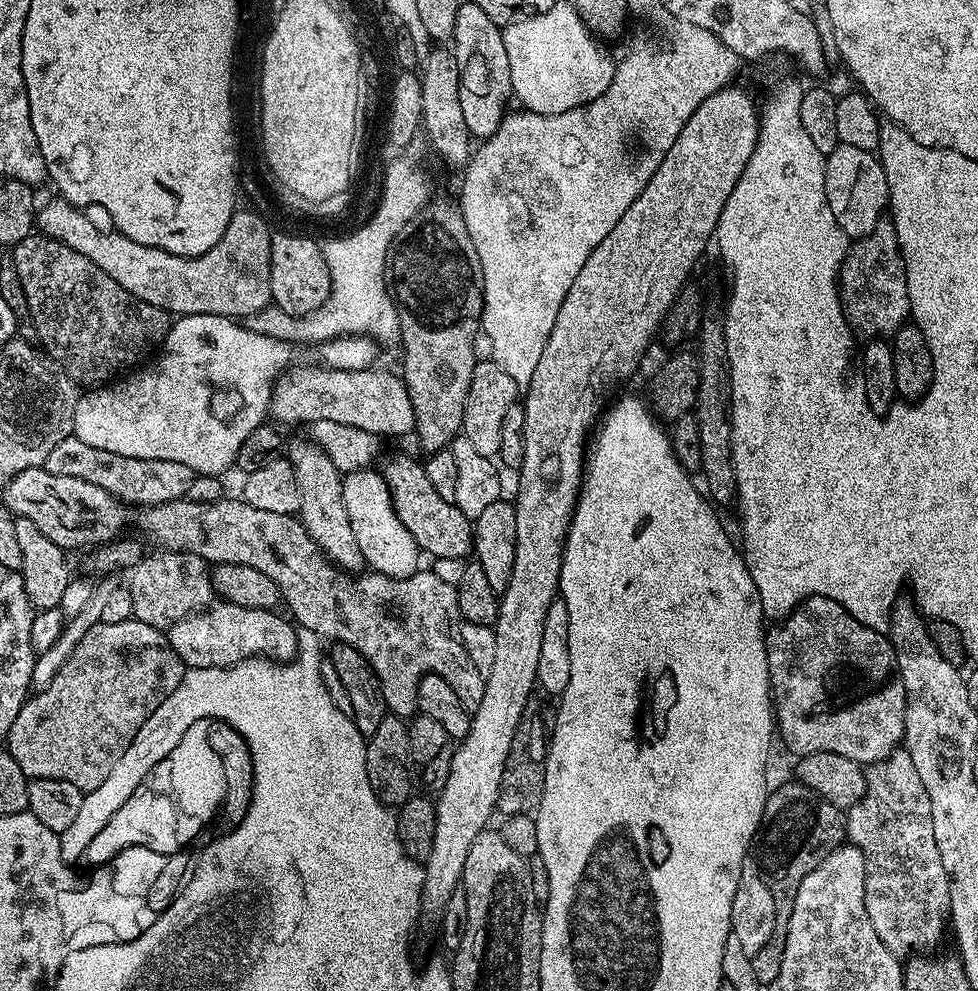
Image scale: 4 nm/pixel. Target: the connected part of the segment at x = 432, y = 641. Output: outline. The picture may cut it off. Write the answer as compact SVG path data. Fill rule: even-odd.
M225 498L214 502L216 508L188 508L192 501L172 500L172 508L164 504L164 512L156 507L149 509L144 518L144 528L157 540L161 549L169 552L191 552L193 557L209 560L212 566L241 564L241 569L262 570L270 582L280 588L281 597L292 610L291 619L301 629L309 628L320 636L329 636L329 641L352 644L370 662L378 674L388 712L401 718L417 715L416 687L425 676L440 676L462 698L464 707L475 710L482 702L485 676L474 670L470 654L462 646L460 637L460 611L456 589L447 584L436 572L417 570L412 576L399 580L375 570L365 571L365 576L352 580L351 571L333 562L328 553L318 546L318 542L306 530L302 520L295 515L270 514L270 510L258 510L245 504L243 499Z

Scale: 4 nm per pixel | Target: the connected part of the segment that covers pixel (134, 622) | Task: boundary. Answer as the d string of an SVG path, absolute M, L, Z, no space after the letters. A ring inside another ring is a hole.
M135 618L114 624L93 623L86 634L82 634L82 642L74 646L62 670L58 670L54 682L25 699L8 731L8 752L32 780L74 782L85 794L98 790L110 770L118 766L118 758L126 754L138 730L142 730L154 710L178 690L185 671L184 660L154 626Z

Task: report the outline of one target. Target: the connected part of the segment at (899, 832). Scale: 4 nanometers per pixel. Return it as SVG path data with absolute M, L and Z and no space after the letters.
M904 752L893 753L888 759L871 765L866 775L870 781L867 794L859 804L846 812L846 836L862 850L869 867L866 912L870 914L870 922L886 947L898 958L904 958L913 951L912 944L932 944L939 938L944 924L946 928L946 913L952 902L952 886L933 836L934 818L930 794L926 794L926 786L922 786L922 778L918 778L918 770L914 770L911 756Z

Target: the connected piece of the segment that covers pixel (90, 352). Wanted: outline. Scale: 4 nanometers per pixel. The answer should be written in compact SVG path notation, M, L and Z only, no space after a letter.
M36 238L15 245L14 259L18 278L22 278L22 290L26 290L30 324L36 327L36 336L41 340L37 341L53 360L67 370L68 377L77 385L104 386L115 381L121 374L143 365L143 360L152 351L155 353L168 337L173 317L158 306L150 306L150 302L142 302L142 298L122 290L122 286L118 286L106 270L98 270L86 254L78 254L78 250L70 250L70 246L56 240Z

